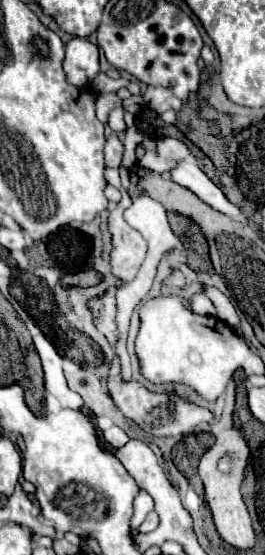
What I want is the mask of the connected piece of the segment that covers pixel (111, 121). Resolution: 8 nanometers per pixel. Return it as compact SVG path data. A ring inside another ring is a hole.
M118 105L110 111L108 115L108 125L116 131L116 133L124 133L126 131L126 125L124 125L124 107Z

